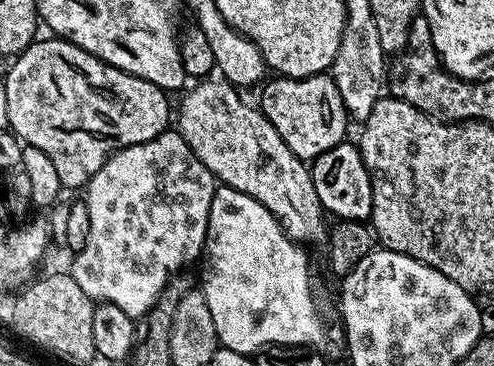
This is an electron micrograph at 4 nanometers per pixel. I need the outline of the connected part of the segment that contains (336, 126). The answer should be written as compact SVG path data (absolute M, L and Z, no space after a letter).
M331 74L311 75L305 79L270 79L259 88L258 110L278 129L278 137L290 145L294 157L311 161L349 138L350 118Z

